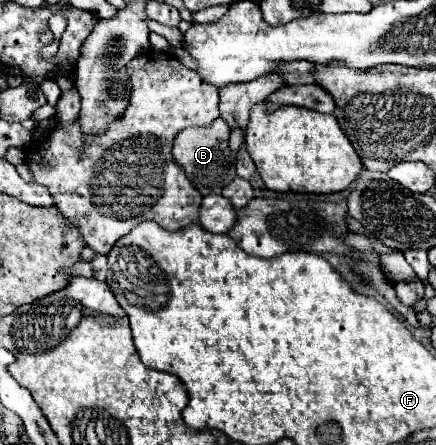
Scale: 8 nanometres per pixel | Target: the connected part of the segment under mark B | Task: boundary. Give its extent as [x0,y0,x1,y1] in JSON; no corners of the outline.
[172,118,236,196]

